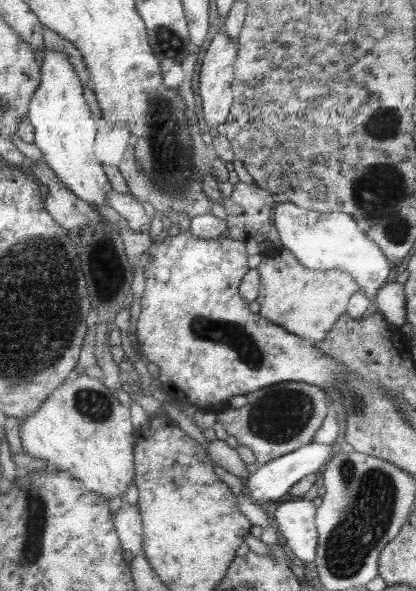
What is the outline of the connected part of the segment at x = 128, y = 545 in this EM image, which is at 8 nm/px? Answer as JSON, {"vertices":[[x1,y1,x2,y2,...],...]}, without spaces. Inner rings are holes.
{"vertices":[[126,502,115,512,116,533,119,535,120,545,123,551,129,551,131,555,143,552,143,518,140,516,140,509,137,505,130,505]]}

